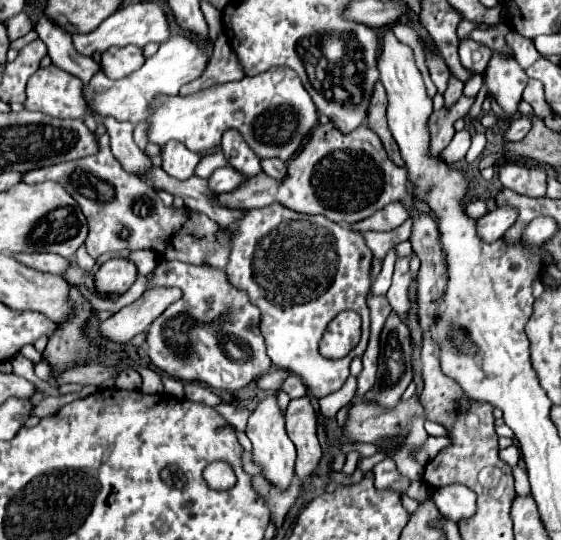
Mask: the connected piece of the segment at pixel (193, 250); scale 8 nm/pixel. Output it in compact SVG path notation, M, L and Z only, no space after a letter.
M113 153L109 155L89 155L83 159L57 163L41 169L33 169L25 173L25 183L39 181L55 181L69 189L69 195L79 203L83 215L89 223L87 235L87 251L93 259L103 253L121 253L121 251L137 251L151 249L163 259L179 259L185 263L201 265L209 263L213 267L225 267L229 259L229 239L219 241L217 233L225 231L225 227L211 221L207 215L193 211L189 207L173 207L165 205L157 191L141 177L131 177L131 173L119 169L119 161L115 161Z

